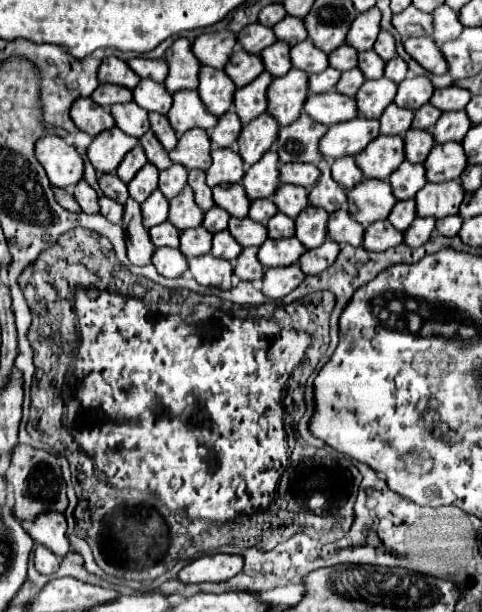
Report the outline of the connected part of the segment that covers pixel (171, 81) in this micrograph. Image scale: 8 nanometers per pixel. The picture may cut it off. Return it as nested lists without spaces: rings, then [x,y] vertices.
[[[179,37],[171,49],[167,51],[165,61],[169,63],[169,75],[165,79],[165,87],[169,93],[181,89],[197,89],[197,73],[201,63],[191,51],[191,41],[187,37]]]

